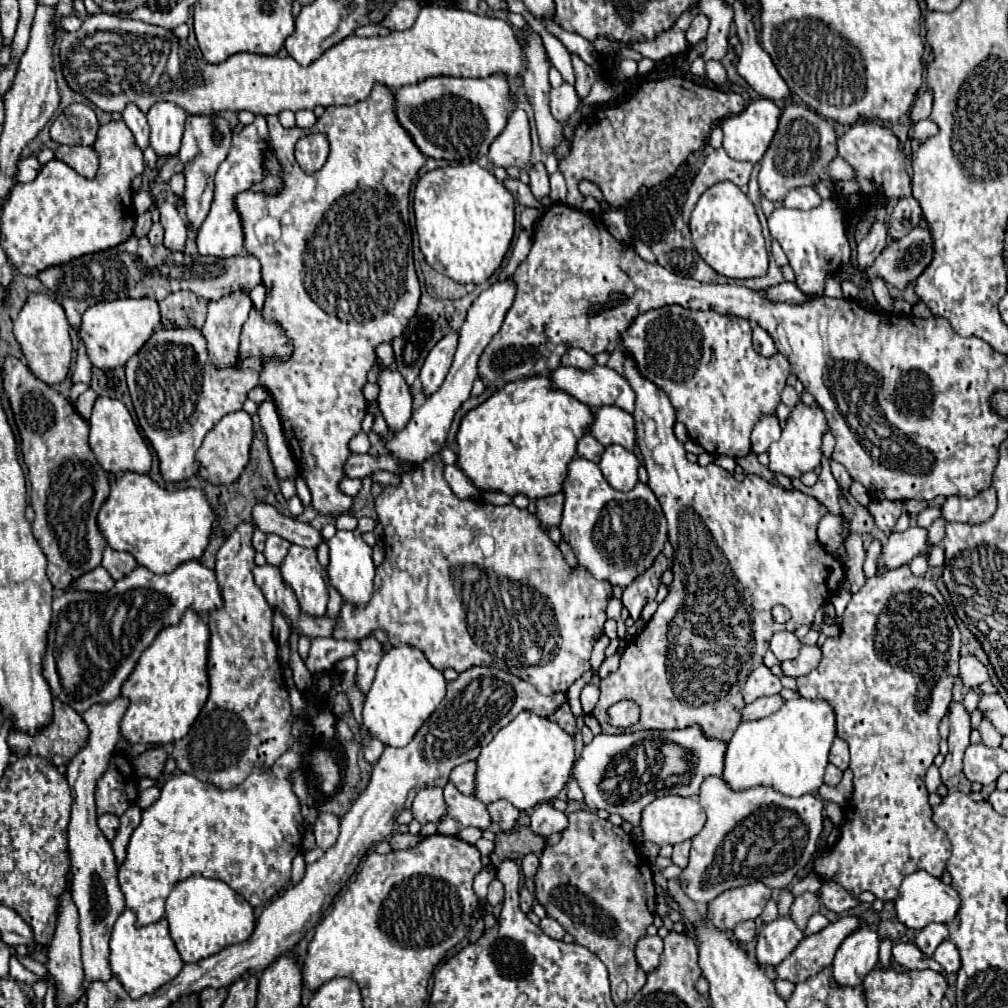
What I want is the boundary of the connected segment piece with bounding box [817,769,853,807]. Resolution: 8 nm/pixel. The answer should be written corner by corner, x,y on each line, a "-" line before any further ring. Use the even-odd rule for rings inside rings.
847,769
841,783
837,787
829,787
829,785
821,785
819,791
817,791
825,801
835,801
837,805
845,807
853,795
853,775
851,771

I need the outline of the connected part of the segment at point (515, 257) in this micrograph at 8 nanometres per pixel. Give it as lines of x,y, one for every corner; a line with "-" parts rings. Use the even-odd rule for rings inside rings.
521,229
519,237
517,237
517,241
515,241
515,245
513,245
513,255
511,255
507,267
501,271
499,279
507,279
509,275
513,275
515,269
517,269
517,265
527,259
527,253
529,253
529,249
531,249
531,235
533,235
533,233
531,233
529,229

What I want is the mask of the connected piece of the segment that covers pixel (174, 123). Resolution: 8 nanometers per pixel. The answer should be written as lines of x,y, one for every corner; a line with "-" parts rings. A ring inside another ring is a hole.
155,103
149,113
151,127
151,147
157,155
175,155
181,147
181,135
185,125
185,111
175,103

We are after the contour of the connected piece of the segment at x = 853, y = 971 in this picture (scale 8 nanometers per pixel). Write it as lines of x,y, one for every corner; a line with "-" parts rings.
863,925
855,929
837,949
833,959
833,977
835,983
841,985
861,985
863,977
875,967
879,961
879,933

